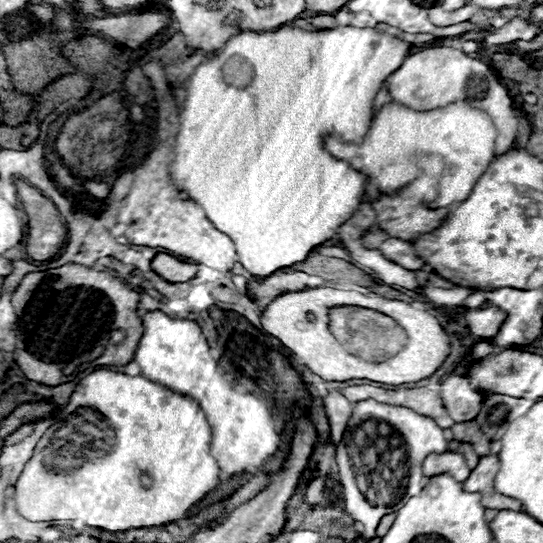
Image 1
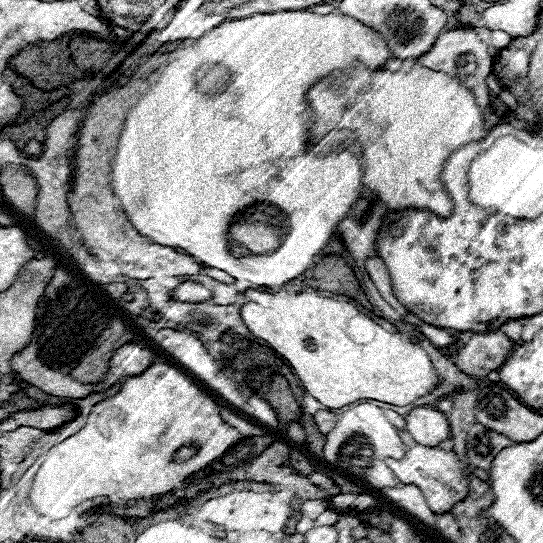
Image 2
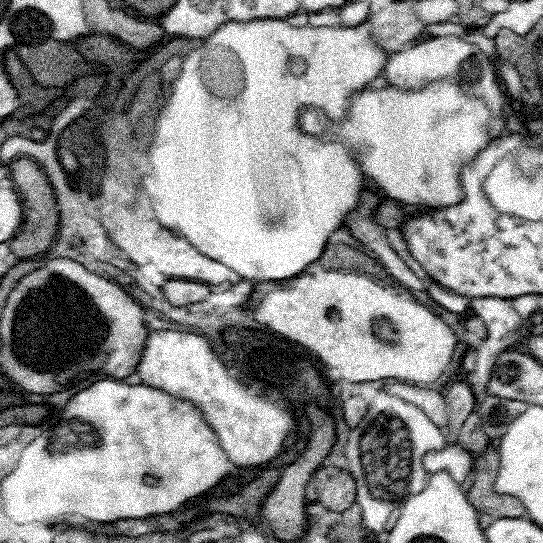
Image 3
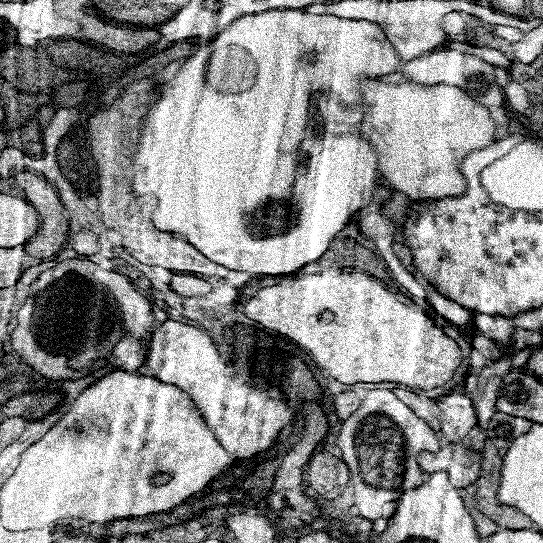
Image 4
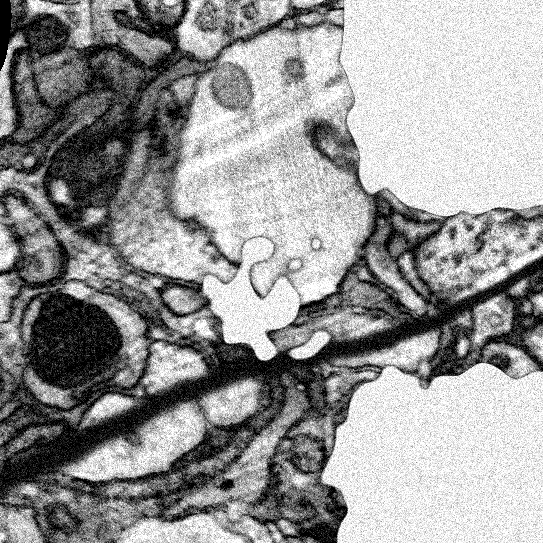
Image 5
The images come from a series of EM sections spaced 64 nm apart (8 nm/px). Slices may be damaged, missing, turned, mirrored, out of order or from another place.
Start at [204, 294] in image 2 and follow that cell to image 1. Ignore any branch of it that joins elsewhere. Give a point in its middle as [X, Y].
[174, 271]

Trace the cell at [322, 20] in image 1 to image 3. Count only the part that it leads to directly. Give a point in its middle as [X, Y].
[315, 20]

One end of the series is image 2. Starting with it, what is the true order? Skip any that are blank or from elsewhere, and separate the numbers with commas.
2, 4, 3, 5, 1

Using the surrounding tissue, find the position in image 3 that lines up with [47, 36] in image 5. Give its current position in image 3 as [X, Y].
[33, 28]

